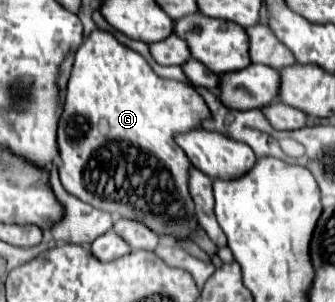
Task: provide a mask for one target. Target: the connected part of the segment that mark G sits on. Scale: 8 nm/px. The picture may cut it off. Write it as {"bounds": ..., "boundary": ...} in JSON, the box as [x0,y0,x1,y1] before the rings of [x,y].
{"bounds":[58,29,210,239],"boundary":[[[94,29],[76,53],[58,121],[60,181],[68,193],[92,207],[136,219],[158,235],[186,239],[188,233],[198,227],[198,221],[188,193],[190,161],[174,143],[174,133],[198,127],[208,115],[210,111],[204,99],[190,83],[160,79],[140,53],[122,45],[112,33]]]}

